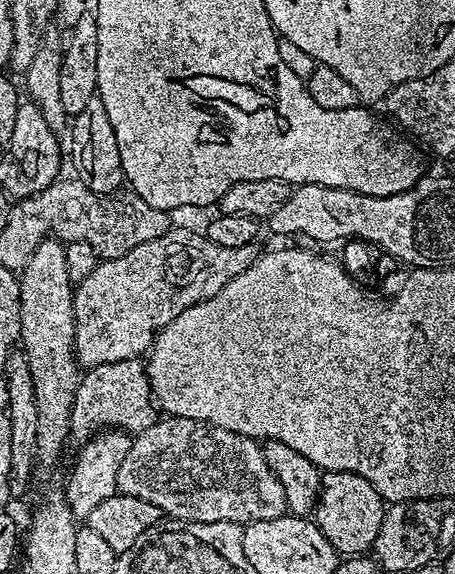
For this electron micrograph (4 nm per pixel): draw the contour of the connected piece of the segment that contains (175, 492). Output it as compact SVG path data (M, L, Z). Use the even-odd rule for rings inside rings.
M161 417L150 428L146 428L146 432L133 437L130 452L126 452L126 460L122 460L122 468L118 468L118 491L126 496L138 496L138 500L146 500L149 504L154 504L169 519L181 522L239 522L247 524L258 520L274 520L289 513L286 490L282 488L282 482L278 480L278 476L274 476L274 472L270 472L270 464L266 464L264 447L257 439L235 434L226 428L209 426L207 422L195 422L189 418Z

